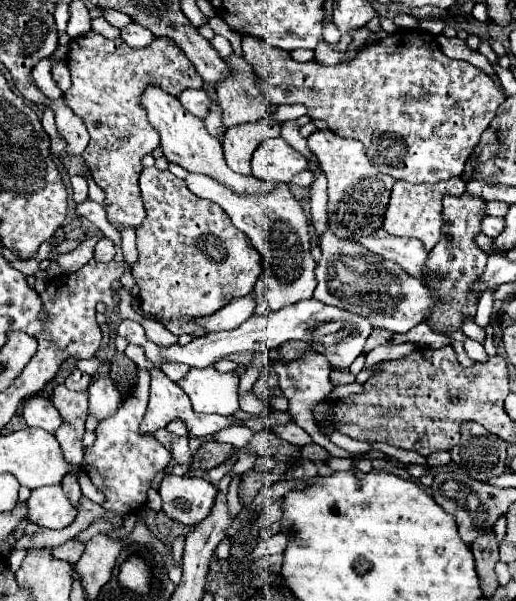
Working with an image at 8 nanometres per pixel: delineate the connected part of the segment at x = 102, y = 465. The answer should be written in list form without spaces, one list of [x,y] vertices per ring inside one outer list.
[[[138,369],[134,389],[120,403],[118,411],[112,417],[100,421],[94,445],[84,447],[86,457],[82,467],[90,477],[90,481],[94,483],[94,487],[104,493],[102,507],[118,515],[128,515],[130,511],[136,511],[146,503],[146,493],[156,473],[162,471],[172,459],[172,453],[154,437],[154,433],[140,431],[140,423],[146,415],[150,399],[148,389],[150,389],[150,371]]]

